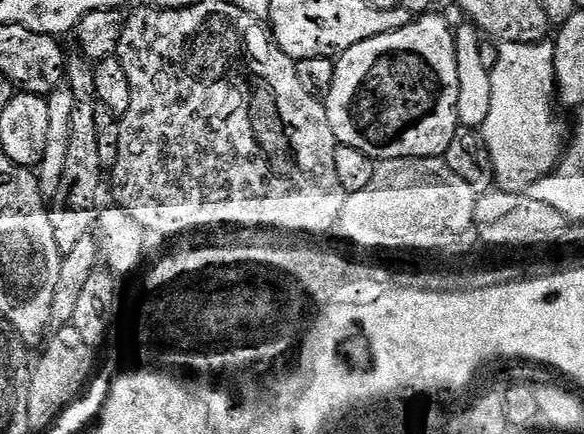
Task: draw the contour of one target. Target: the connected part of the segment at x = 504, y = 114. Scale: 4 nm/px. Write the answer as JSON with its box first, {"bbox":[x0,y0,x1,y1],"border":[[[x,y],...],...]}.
{"bbox":[482,42,566,183],"border":[[[505,42],[499,46],[498,60],[490,70],[491,105],[490,115],[482,127],[484,142],[492,156],[492,166],[496,169],[497,178],[509,177],[512,181],[527,183],[536,181],[551,173],[560,164],[566,137],[560,134],[556,126],[556,54],[555,46],[543,42]]]}

